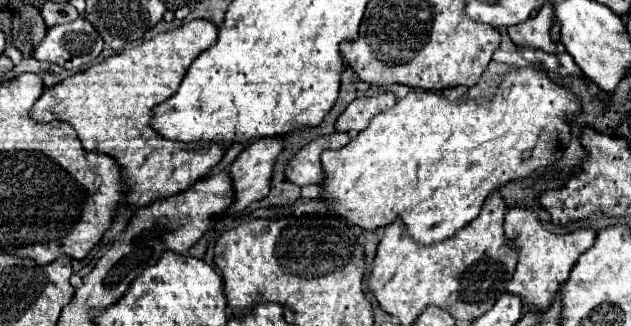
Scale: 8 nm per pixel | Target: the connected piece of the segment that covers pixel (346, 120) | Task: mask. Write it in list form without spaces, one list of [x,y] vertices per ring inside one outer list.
[[[379,91],[377,97],[359,97],[359,99],[351,101],[347,105],[347,109],[339,115],[335,129],[355,135],[355,133],[363,131],[377,113],[391,109],[395,103],[397,103],[397,97],[391,91]]]

